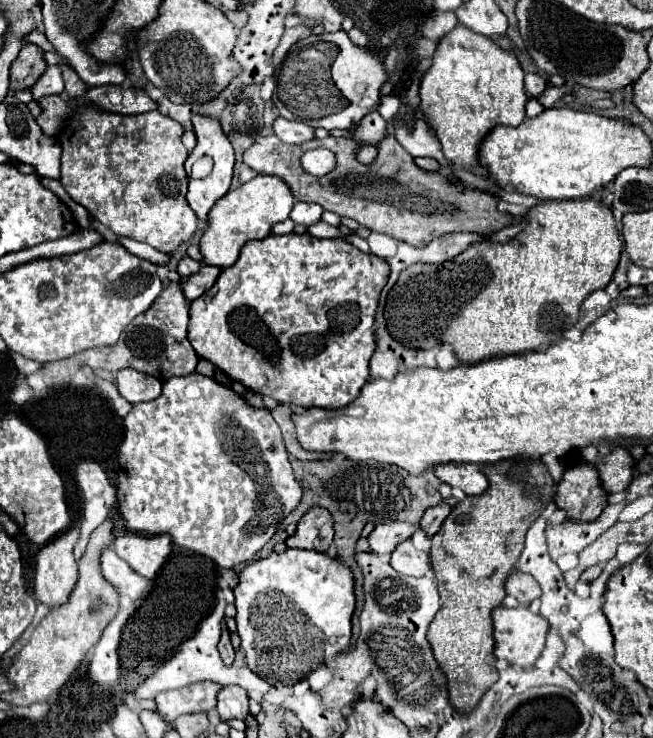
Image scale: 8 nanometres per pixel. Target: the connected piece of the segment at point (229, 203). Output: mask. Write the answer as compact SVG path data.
M257 175L253 179L249 179L247 183L239 185L237 189L231 189L227 191L225 197L221 197L211 213L209 213L209 227L205 231L205 235L201 237L201 255L203 255L203 261L209 263L209 265L217 265L217 267L229 267L233 265L237 259L239 259L239 251L241 247L247 243L247 241L255 241L255 239L265 239L269 233L271 233L271 227L279 221L285 221L291 213L295 205L295 197L289 189L289 185L283 181L283 179L277 179L273 175Z

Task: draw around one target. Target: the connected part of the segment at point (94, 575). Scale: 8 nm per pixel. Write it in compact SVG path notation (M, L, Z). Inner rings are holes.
M111 515L93 531L87 551L79 559L79 581L69 597L69 603L55 607L41 619L35 627L31 639L21 649L17 659L9 669L9 679L13 679L15 689L9 695L1 695L3 701L11 705L31 705L37 701L47 701L51 695L59 693L61 687L69 681L73 671L83 663L87 651L99 641L103 629L113 621L119 609L117 589L101 573L101 551L113 545L113 519Z

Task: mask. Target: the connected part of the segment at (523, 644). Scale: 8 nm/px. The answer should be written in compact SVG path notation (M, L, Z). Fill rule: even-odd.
M497 607L493 611L493 625L495 625L495 657L505 659L511 665L517 667L533 667L535 661L539 659L541 651L545 649L545 635L549 631L549 623L533 613L529 607L519 607L519 609L509 609L509 607Z

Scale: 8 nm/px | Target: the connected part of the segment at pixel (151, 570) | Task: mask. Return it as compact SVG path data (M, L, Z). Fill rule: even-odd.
M127 533L115 539L113 549L139 575L145 575L147 579L155 579L171 553L171 539L169 535L147 537L147 535Z

